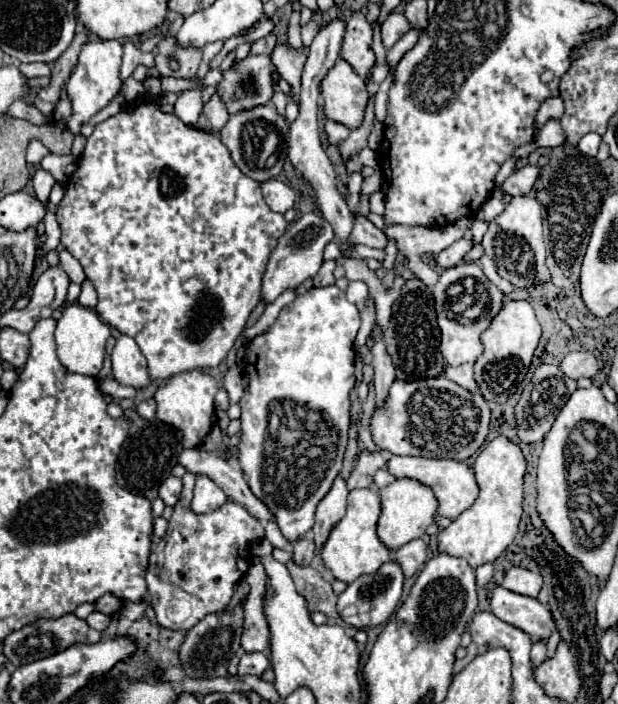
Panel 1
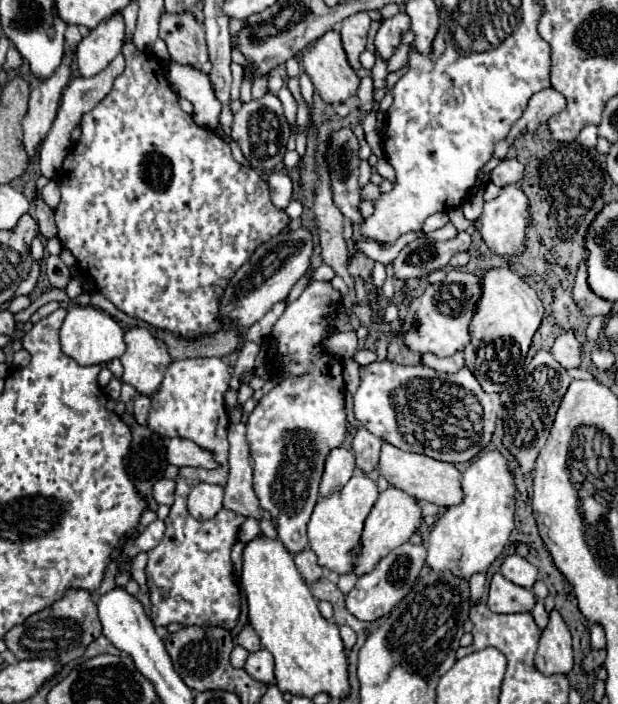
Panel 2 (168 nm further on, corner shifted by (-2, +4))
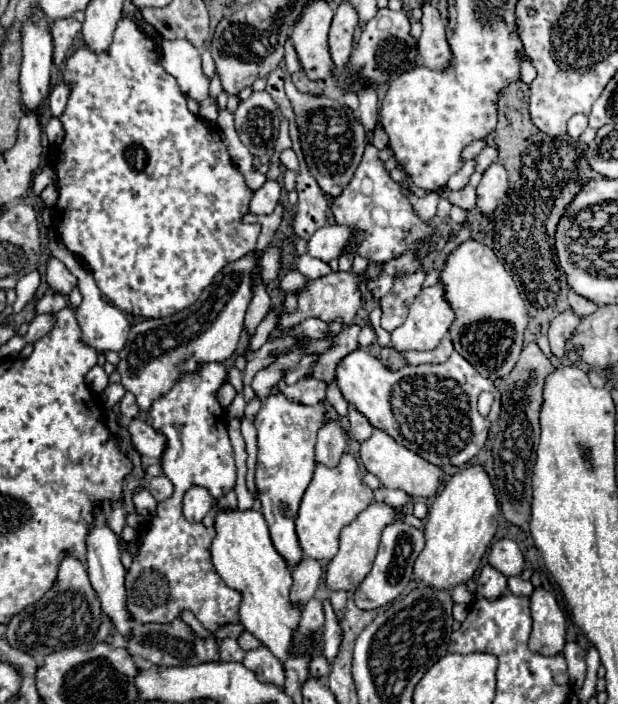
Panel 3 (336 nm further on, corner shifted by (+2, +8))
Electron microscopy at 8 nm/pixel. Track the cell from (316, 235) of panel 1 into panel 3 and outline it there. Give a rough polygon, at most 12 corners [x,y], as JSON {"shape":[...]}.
{"shape":[[282,248],[222,268],[184,312],[142,320],[120,352],[140,412],[186,362],[234,354],[254,274],[280,276]]}

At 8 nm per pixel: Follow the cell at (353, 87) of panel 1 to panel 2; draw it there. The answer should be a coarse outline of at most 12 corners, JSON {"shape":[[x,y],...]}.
{"shape":[[328,30],[302,54],[302,66],[328,104],[356,94],[340,34]]}

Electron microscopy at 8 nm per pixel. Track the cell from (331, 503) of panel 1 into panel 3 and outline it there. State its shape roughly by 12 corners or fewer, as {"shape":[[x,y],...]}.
{"shape":[[336,422],[318,432],[316,464],[334,468],[346,450]]}

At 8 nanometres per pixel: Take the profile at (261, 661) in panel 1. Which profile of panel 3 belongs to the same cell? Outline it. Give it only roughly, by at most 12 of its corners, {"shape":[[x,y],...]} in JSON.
{"shape":[[266,646],[242,664],[260,682],[284,688],[284,668]]}

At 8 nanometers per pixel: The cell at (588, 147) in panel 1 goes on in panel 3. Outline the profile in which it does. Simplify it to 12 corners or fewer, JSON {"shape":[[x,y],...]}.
{"shape":[[572,116],[568,122],[568,134],[578,140],[588,128],[588,116]]}

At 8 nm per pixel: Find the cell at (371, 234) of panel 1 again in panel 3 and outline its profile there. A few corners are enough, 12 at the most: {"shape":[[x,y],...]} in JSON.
{"shape":[[286,78],[302,152],[338,198],[366,148],[342,102],[300,94]]}

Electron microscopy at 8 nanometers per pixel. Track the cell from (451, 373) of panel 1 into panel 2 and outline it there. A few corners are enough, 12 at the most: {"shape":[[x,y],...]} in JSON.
{"shape":[[462,352],[448,358],[424,354],[420,364],[450,374],[464,366]]}

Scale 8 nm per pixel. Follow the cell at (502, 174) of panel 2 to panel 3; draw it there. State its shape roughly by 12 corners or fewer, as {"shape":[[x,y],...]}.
{"shape":[[484,148],[476,158],[476,170],[482,174],[498,160],[496,148]]}

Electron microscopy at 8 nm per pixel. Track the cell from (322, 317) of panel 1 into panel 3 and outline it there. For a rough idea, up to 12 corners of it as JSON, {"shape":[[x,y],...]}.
{"shape":[[270,394],[254,416],[256,488],[292,566],[326,404]]}

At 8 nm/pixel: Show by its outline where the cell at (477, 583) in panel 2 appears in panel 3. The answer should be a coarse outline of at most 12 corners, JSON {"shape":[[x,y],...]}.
{"shape":[[458,584],[452,590],[452,600],[456,604],[470,604],[474,594],[466,584]]}

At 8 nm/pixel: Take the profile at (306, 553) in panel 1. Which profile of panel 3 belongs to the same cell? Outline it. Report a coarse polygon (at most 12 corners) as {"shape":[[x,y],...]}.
{"shape":[[322,564],[292,566],[292,602],[306,604],[324,576]]}

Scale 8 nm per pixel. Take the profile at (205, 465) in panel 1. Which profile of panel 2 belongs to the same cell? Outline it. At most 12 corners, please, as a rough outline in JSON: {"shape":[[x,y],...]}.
{"shape":[[170,438],[166,460],[178,468],[216,468],[212,454],[192,440]]}

